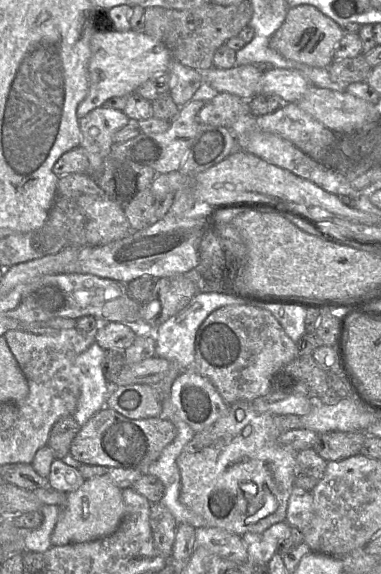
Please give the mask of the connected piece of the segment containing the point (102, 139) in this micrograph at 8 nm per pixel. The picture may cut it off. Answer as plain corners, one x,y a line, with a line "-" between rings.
100,106
79,119
81,129
80,148
88,157
88,174
95,178
100,174
104,159
111,152
114,135
128,124
130,118
120,110

